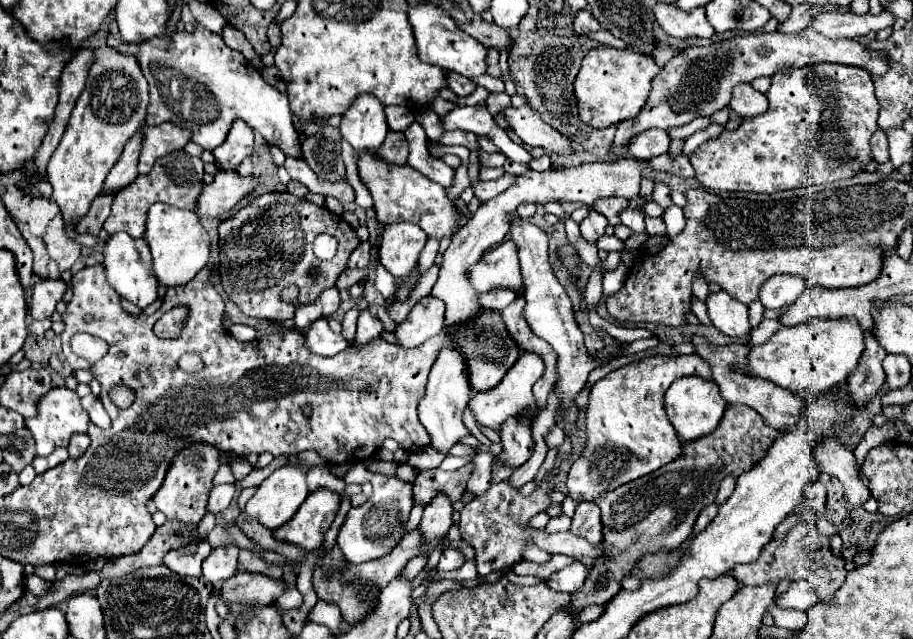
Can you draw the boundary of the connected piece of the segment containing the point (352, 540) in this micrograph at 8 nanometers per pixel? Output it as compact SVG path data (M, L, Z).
M374 474L374 492L366 504L350 508L344 526L338 532L338 546L350 564L376 560L392 552L392 548L406 536L406 522L412 512L412 482L402 482L396 476Z

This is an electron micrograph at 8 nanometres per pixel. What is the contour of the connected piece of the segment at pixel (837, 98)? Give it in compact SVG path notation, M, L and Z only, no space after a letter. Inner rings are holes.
M814 64L808 68L786 68L780 70L772 76L772 86L766 92L766 98L770 102L770 108L766 114L756 116L756 118L748 118L744 120L738 130L734 132L722 132L718 138L704 142L702 146L696 148L696 152L692 154L690 162L694 166L696 178L698 182L708 188L708 190L744 190L744 192L762 192L762 194L774 194L780 190L792 190L792 188L808 188L814 184L828 184L828 182L838 182L838 180L846 180L852 178L856 174L860 174L862 170L866 170L866 164L872 160L872 146L870 146L870 138L872 134L878 130L878 100L874 96L874 84L868 72L864 72L862 68L856 66L846 66L846 64Z

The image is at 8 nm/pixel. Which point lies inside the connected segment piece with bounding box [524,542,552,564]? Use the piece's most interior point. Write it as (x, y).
(532, 553)

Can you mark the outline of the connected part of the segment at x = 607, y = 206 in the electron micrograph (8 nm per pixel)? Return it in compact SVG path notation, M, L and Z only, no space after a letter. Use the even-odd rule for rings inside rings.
M616 196L598 200L598 202L594 204L596 212L600 212L602 216L606 216L606 220L608 220L612 226L622 224L622 222L620 222L620 212L622 212L626 206L628 206L628 200L624 200L624 198L616 198Z

